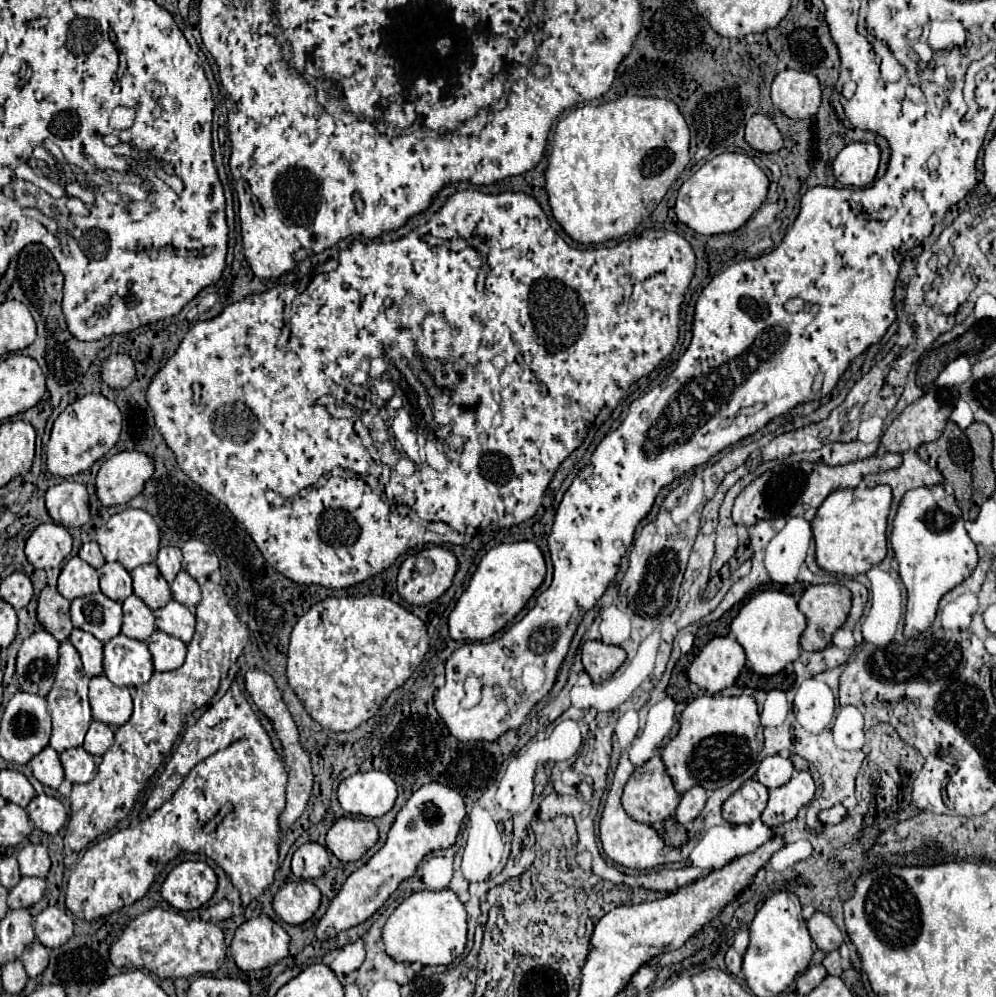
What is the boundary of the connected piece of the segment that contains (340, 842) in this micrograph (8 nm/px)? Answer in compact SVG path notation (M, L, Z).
M340 819L326 835L326 847L340 861L360 859L378 841L378 829L370 819Z

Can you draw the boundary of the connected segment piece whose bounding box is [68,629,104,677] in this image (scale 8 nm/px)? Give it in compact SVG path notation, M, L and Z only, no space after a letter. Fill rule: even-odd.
M74 629L68 641L80 653L86 675L88 677L100 675L102 673L102 647L104 645L92 633L86 633L86 631L80 631L80 629Z

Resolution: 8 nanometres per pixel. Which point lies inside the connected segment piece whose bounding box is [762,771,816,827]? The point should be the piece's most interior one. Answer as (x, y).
(784, 803)

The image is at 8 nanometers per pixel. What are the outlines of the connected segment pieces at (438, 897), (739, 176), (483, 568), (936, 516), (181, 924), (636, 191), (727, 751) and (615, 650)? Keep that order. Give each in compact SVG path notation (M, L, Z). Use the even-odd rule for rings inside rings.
M418 891L404 899L388 917L382 939L386 953L398 963L450 965L466 947L466 911L454 891Z
M722 153L706 161L688 181L682 183L674 211L684 225L702 235L732 233L752 217L752 213L764 203L766 195L768 195L768 177L748 155ZM720 191L732 191L732 199L728 203L718 203L716 195Z
M532 541L502 543L492 547L480 561L470 585L450 613L450 637L456 641L482 641L504 629L542 585L546 563L542 551Z
M942 485L918 487L904 495L894 519L890 545L900 565L900 579L908 593L904 637L910 639L932 627L940 599L972 575L978 563L978 551L964 529L964 519L956 499L948 495Z
M152 909L126 925L120 939L110 947L110 961L118 969L144 969L158 979L192 977L196 973L214 973L226 959L224 933L210 921L186 919L176 911Z
M620 97L600 105L584 105L564 117L554 131L546 169L546 191L554 219L578 243L592 245L618 239L636 229L664 199L668 187L686 169L690 131L676 103L652 97Z
M704 695L694 699L680 717L678 735L662 749L662 759L678 793L686 793L694 785L714 791L742 775L764 749L764 727L760 723L758 705L752 695L724 697Z
M586 641L582 647L582 663L594 683L602 683L614 675L614 671L626 661L622 647L606 645L602 641Z

